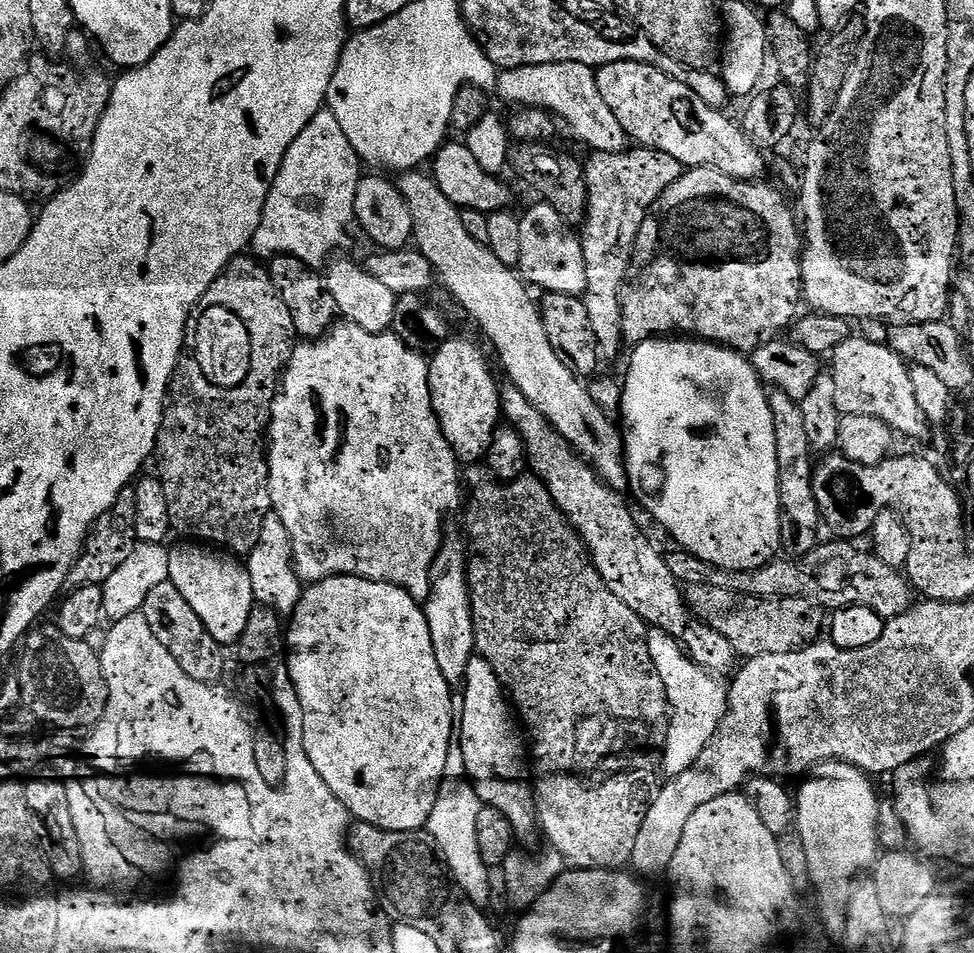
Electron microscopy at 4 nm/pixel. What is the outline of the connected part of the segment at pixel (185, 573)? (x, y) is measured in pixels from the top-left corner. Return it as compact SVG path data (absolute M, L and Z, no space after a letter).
M204 542L176 543L180 544L171 545L168 548L168 557L170 558L168 579L172 581L174 586L178 586L178 590L182 590L182 598L186 598L186 602L190 602L194 614L198 614L198 618L202 618L202 626L206 626L206 630L210 630L210 634L219 644L225 646L235 645L244 637L244 631L250 622L250 614L256 604L254 586L250 586L247 563L227 550L209 546Z

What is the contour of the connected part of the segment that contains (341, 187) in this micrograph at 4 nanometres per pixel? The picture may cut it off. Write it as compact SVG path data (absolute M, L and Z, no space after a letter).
M328 107L321 108L318 114L314 114L314 118L310 118L306 130L294 138L290 150L286 150L286 158L266 198L260 225L252 236L251 251L260 258L271 258L277 254L294 256L312 268L323 269L339 253L336 251L347 242L356 224L356 195L362 179L360 168L360 155L354 146L350 146L350 138L346 138L338 118L334 118Z

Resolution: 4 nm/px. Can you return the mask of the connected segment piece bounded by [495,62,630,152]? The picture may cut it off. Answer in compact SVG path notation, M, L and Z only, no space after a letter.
M582 62L531 64L521 68L505 68L499 73L495 91L508 104L520 108L541 108L543 112L568 123L572 136L592 152L627 152L630 141L622 122L614 118L614 110L606 106L596 81L596 68Z

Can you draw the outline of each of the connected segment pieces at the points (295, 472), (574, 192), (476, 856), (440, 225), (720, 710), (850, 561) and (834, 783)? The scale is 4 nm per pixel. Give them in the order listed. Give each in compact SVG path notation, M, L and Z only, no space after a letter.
M340 322L327 334L296 345L292 361L284 370L282 383L272 403L272 422L268 426L268 489L272 494L275 519L289 532L293 562L301 581L316 584L331 576L357 576L381 580L406 590L415 600L424 602L432 593L432 564L446 539L444 519L462 504L462 464L446 440L435 414L428 381L429 357L411 348L395 331L371 332L351 322Z
M516 142L508 149L508 168L520 180L525 180L543 203L554 206L568 224L583 225L588 212L588 187L584 177L584 164L564 152L555 152L544 142Z
M453 742L446 754L446 770L440 783L438 798L434 802L434 810L430 810L426 830L432 835L434 842L438 842L444 860L470 902L484 906L492 896L493 873L486 866L486 862L482 862L482 854L478 852L478 814L481 807L476 786L468 779L460 745Z
M409 170L399 177L398 187L404 195L408 209L412 215L412 240L415 247L430 262L439 283L448 287L448 292L472 315L472 320L488 335L490 343L496 347L500 355L500 364L504 372L509 376L511 387L516 388L534 406L538 406L541 414L552 423L552 428L570 442L570 446L591 468L610 485L617 490L629 487L628 466L624 462L624 437L621 429L614 425L613 417L608 416L594 402L594 398L588 393L588 384L581 377L573 374L562 363L562 358L550 346L550 338L546 338L546 326L544 319L540 317L540 304L532 301L529 285L515 267L503 265L495 257L487 244L478 242L470 230L466 230L462 222L462 211L457 208L446 194L438 186L438 182L427 171Z
M648 633L650 658L662 678L662 686L666 686L670 719L668 721L668 737L662 749L662 764L670 770L672 776L682 774L702 754L702 750L714 738L718 730L718 722L722 722L722 714L726 714L728 689L708 669L695 664L688 653L680 647L680 643L670 634Z
M832 538L829 544L817 543L810 554L799 558L777 558L752 572L731 572L702 562L683 550L668 552L670 574L684 586L718 586L739 596L797 596L813 602L828 600L829 609L866 606L885 622L908 611L914 603L914 589L901 569L886 566L871 550L863 552L844 538Z
M823 760L811 772L812 777L794 792L794 831L801 836L803 849L806 850L809 882L811 891L816 892L820 918L830 931L842 934L846 930L850 894L882 852L882 800L876 797L876 788L871 784L873 781L869 773L855 768L853 764Z

